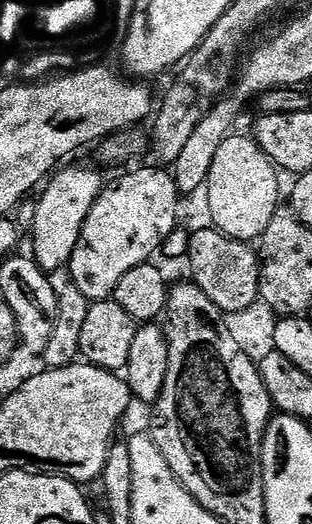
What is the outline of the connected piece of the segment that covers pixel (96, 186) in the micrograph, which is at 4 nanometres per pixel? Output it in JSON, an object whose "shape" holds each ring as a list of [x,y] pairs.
{"shape":[[[61,167],[47,181],[46,187],[39,193],[40,201],[37,202],[36,213],[32,216],[32,249],[30,252],[39,268],[49,274],[60,269],[67,269],[74,254],[74,246],[78,246],[82,226],[94,202],[106,187],[106,180],[100,177],[99,167],[96,167],[97,169],[68,167]]]}

